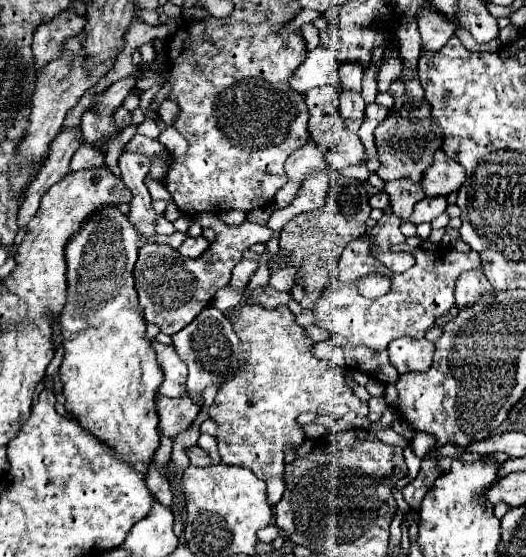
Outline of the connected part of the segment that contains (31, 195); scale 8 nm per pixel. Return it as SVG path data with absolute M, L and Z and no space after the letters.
M60 131L58 137L52 141L46 165L40 169L38 177L30 183L18 213L18 215L26 215L26 217L20 217L20 219L26 219L26 223L32 219L32 215L36 215L44 193L70 173L70 159L74 151L80 147L78 137L80 137L78 131Z

